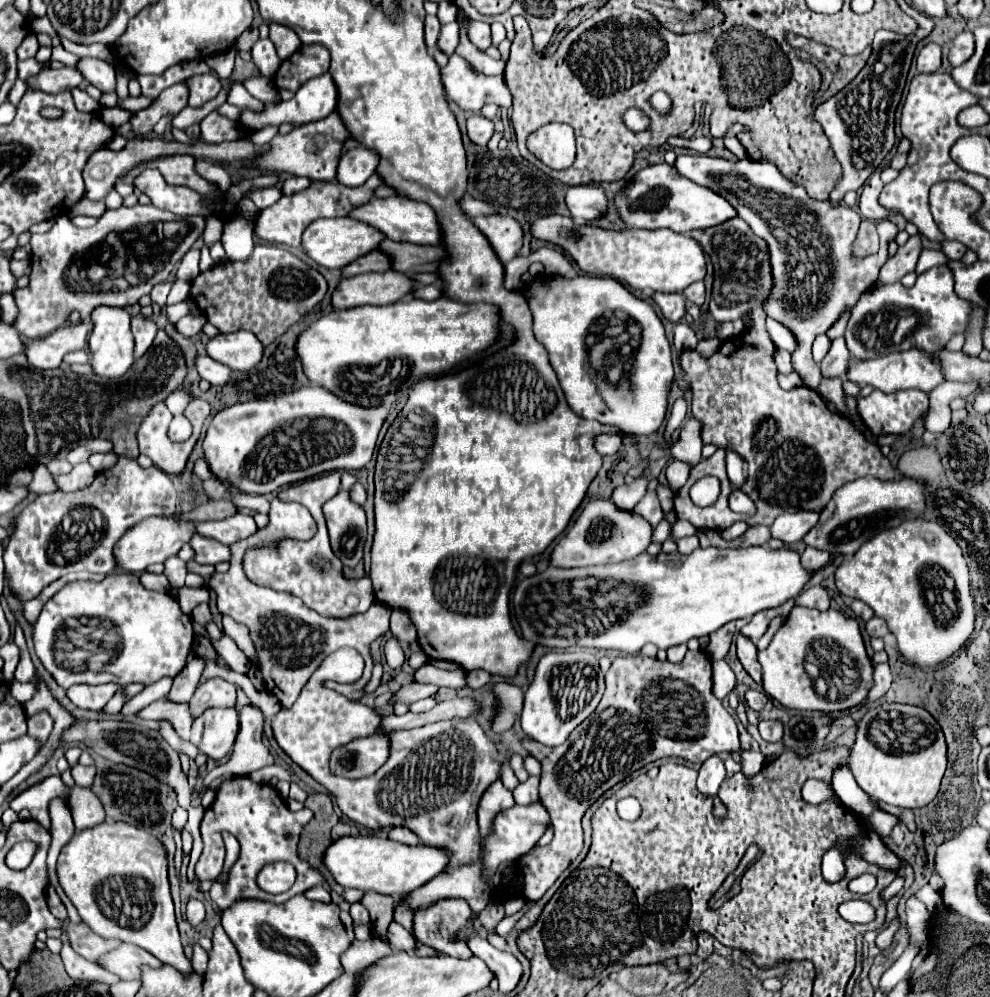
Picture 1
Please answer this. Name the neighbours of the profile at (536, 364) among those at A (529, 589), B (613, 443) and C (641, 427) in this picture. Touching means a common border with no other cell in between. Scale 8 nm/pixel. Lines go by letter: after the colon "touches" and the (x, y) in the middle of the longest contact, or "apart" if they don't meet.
A: touches (526, 638)
B: touches (594, 441)
C: touches (582, 416)

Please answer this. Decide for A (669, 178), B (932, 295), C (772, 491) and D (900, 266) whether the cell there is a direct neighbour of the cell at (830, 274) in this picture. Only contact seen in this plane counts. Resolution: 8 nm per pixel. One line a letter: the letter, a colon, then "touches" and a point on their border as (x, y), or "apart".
A: touches (708, 187)
B: touches (860, 296)
C: touches (809, 387)
D: touches (879, 270)

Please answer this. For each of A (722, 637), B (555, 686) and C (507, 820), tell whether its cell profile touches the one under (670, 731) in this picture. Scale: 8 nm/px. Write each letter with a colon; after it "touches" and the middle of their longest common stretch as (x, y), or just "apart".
A: touches (708, 656)
B: touches (567, 737)
C: touches (547, 811)

